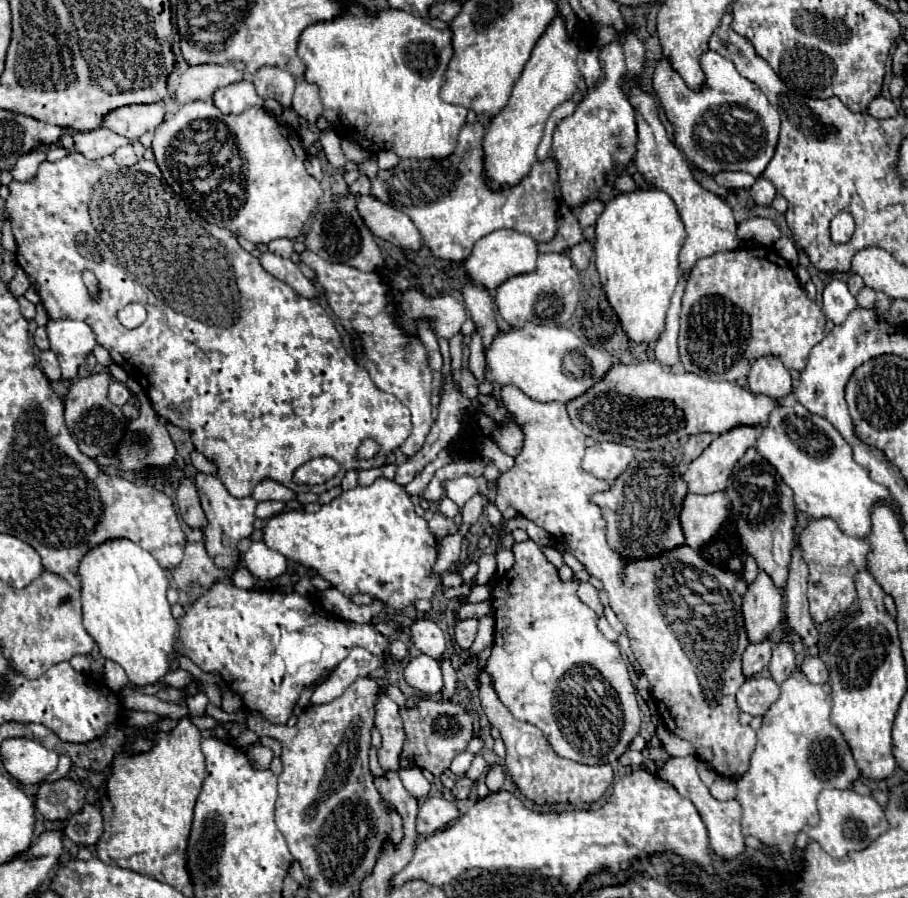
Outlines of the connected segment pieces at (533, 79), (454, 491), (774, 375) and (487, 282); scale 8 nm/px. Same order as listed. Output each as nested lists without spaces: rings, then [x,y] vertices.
[[[558,14],[538,38],[524,72],[514,84],[506,108],[492,118],[484,138],[484,170],[490,188],[498,190],[504,184],[514,186],[530,172],[536,162],[536,148],[540,144],[546,118],[558,104],[570,100],[576,92],[576,84],[580,80],[576,56],[584,46],[588,46],[588,38],[580,36],[578,30],[568,30],[562,14]]]
[[[460,476],[454,480],[446,482],[446,496],[454,500],[460,508],[474,496],[478,494],[478,484],[472,476]]]
[[[776,356],[758,358],[750,368],[748,384],[754,394],[764,394],[774,400],[780,400],[792,392],[790,372]]]
[[[496,230],[474,244],[470,256],[464,260],[464,270],[474,284],[484,286],[488,290],[496,290],[508,278],[516,274],[532,272],[536,268],[536,258],[538,258],[536,242],[530,236],[520,234],[516,230]]]

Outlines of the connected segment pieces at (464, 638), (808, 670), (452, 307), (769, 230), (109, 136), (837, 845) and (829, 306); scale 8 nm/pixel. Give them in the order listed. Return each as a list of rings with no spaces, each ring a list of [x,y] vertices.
[[[476,618],[458,622],[458,626],[456,626],[456,642],[462,648],[470,648],[474,638],[476,638],[476,630],[478,630],[478,620]]]
[[[812,656],[804,658],[804,664],[800,670],[806,674],[806,678],[812,684],[826,684],[828,682],[828,670],[820,658],[812,658]]]
[[[408,290],[402,296],[402,311],[412,320],[428,320],[430,328],[438,338],[450,340],[460,332],[466,320],[464,304],[452,296],[428,298],[418,290]]]
[[[750,218],[738,224],[738,238],[756,240],[758,244],[770,246],[780,238],[780,230],[770,218]]]
[[[64,128],[72,138],[74,138],[74,150],[84,154],[86,158],[102,158],[102,156],[108,156],[108,154],[114,154],[120,146],[126,146],[126,144],[134,144],[134,140],[130,138],[124,138],[108,128],[96,128],[96,130],[90,130],[90,132],[78,132],[78,130],[68,130]]]
[[[822,790],[818,794],[818,812],[820,822],[816,826],[804,826],[804,832],[832,858],[844,858],[850,850],[862,850],[888,830],[884,808],[872,796],[860,796],[854,790]]]
[[[832,280],[824,288],[824,302],[822,302],[822,312],[826,318],[830,318],[834,324],[842,324],[846,316],[858,306],[854,296],[848,292],[846,282],[842,280]]]

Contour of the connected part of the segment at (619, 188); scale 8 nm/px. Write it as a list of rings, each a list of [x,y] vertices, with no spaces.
[[[622,174],[616,178],[614,188],[616,188],[616,192],[632,192],[632,190],[636,190],[636,184],[628,174]]]

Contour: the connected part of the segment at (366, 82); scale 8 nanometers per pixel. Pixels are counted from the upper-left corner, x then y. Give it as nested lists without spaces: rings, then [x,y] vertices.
[[[346,4],[346,12],[342,16],[338,16],[332,22],[318,22],[312,24],[310,28],[306,28],[300,36],[300,44],[298,44],[298,56],[302,58],[302,62],[306,64],[306,80],[312,84],[320,86],[320,98],[324,104],[324,116],[328,120],[328,124],[332,126],[332,130],[338,136],[344,136],[346,140],[352,140],[356,144],[360,144],[364,150],[368,152],[380,152],[380,150],[392,150],[396,152],[400,158],[446,158],[454,152],[456,148],[456,138],[460,128],[466,122],[466,108],[462,106],[454,106],[454,104],[446,104],[440,98],[440,86],[442,86],[442,74],[452,58],[454,50],[452,50],[452,32],[450,30],[436,30],[432,28],[428,22],[424,22],[422,18],[416,18],[404,10],[394,10],[388,8],[384,12],[380,12],[378,16],[368,18],[364,8],[358,4]]]

